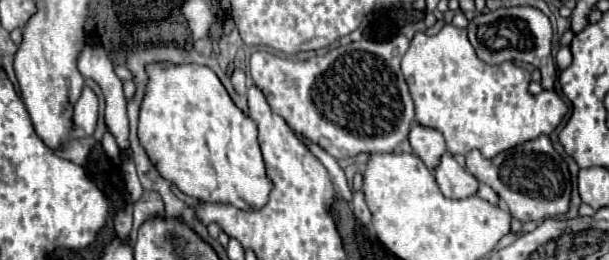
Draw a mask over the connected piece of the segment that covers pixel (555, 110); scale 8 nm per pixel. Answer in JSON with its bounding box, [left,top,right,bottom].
[402,24,568,158]

